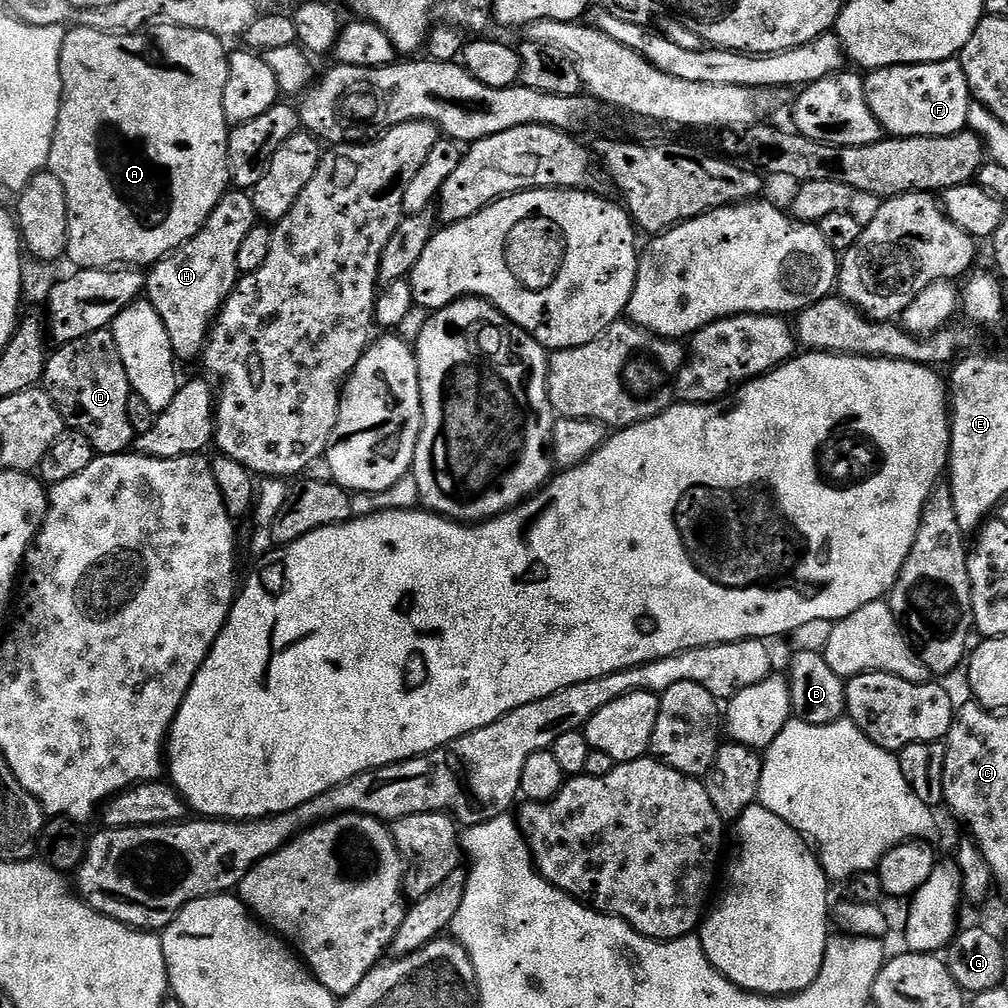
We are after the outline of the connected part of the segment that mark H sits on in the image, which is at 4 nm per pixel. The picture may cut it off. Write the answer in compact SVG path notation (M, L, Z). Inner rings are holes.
M229 190L218 202L218 206L214 206L210 218L206 218L202 230L198 230L194 238L151 265L146 276L146 299L152 303L154 310L158 310L158 318L162 318L162 326L166 326L170 334L170 346L177 361L192 360L195 356L197 359L203 353L216 315L222 310L228 295L236 289L236 282L242 275L238 270L238 249L242 247L246 234L250 234L250 230L257 227L257 224L258 217L251 195L244 190Z

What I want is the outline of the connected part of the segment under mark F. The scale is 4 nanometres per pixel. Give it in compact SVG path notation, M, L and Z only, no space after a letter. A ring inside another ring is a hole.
M959 59L939 60L929 64L895 64L889 68L874 68L864 76L866 102L878 118L881 129L889 137L949 136L968 128L968 114L974 107L974 97L966 82Z

